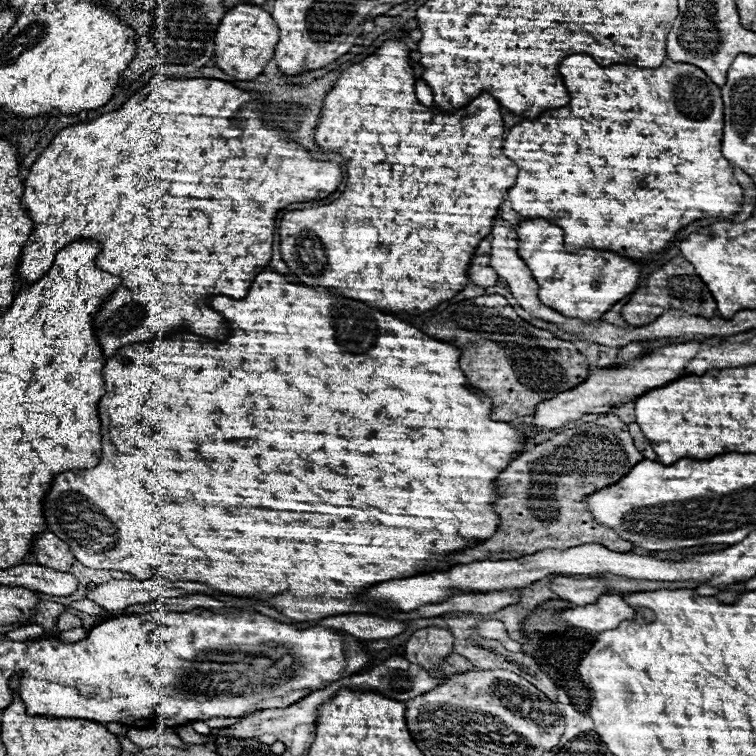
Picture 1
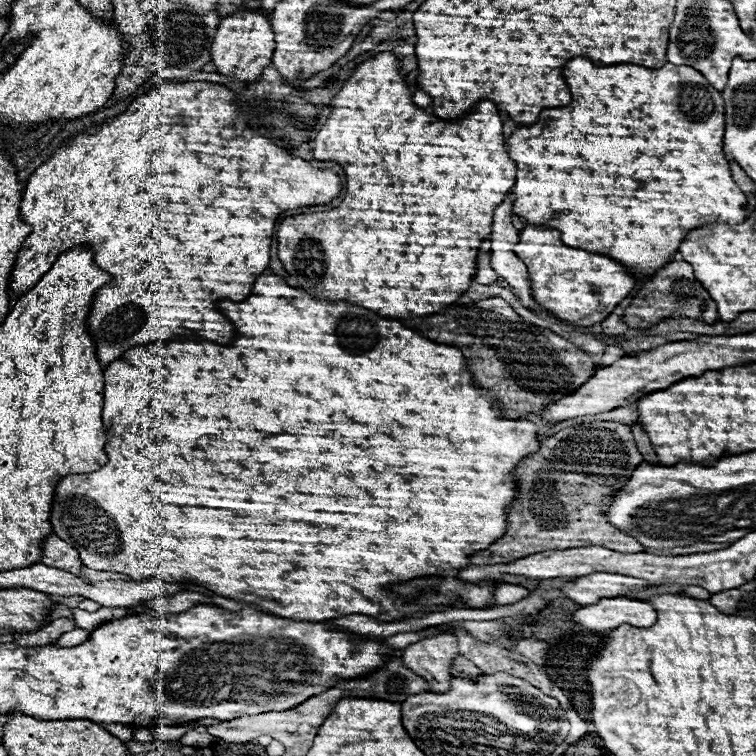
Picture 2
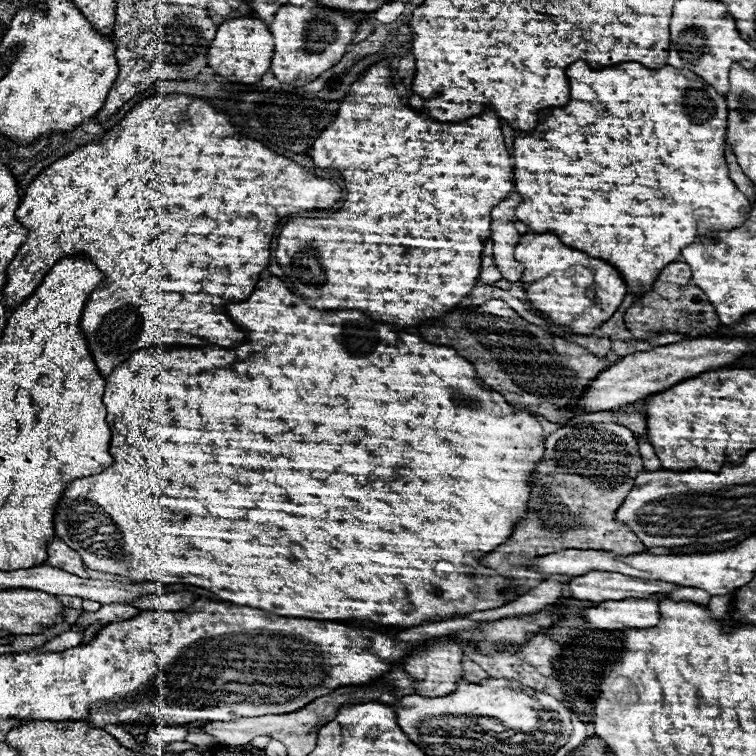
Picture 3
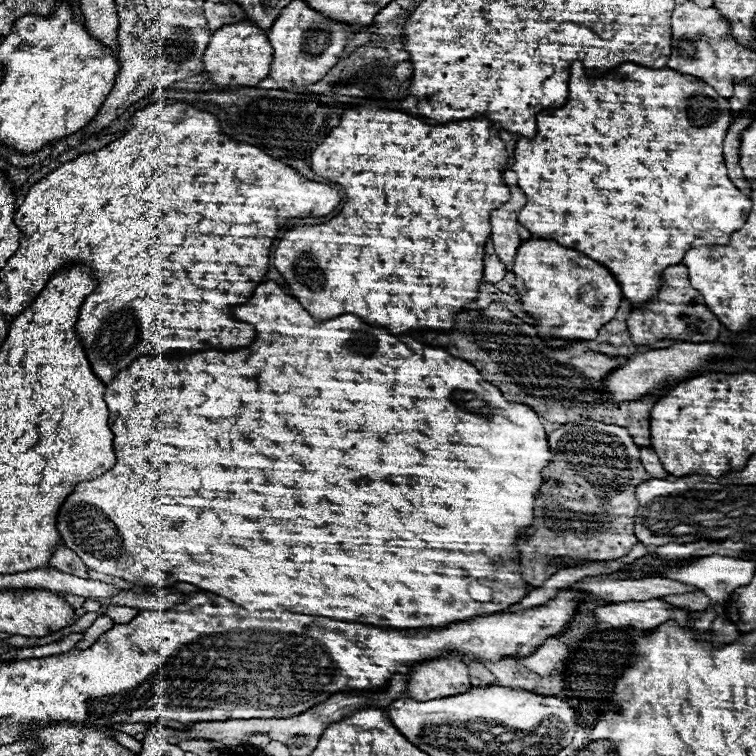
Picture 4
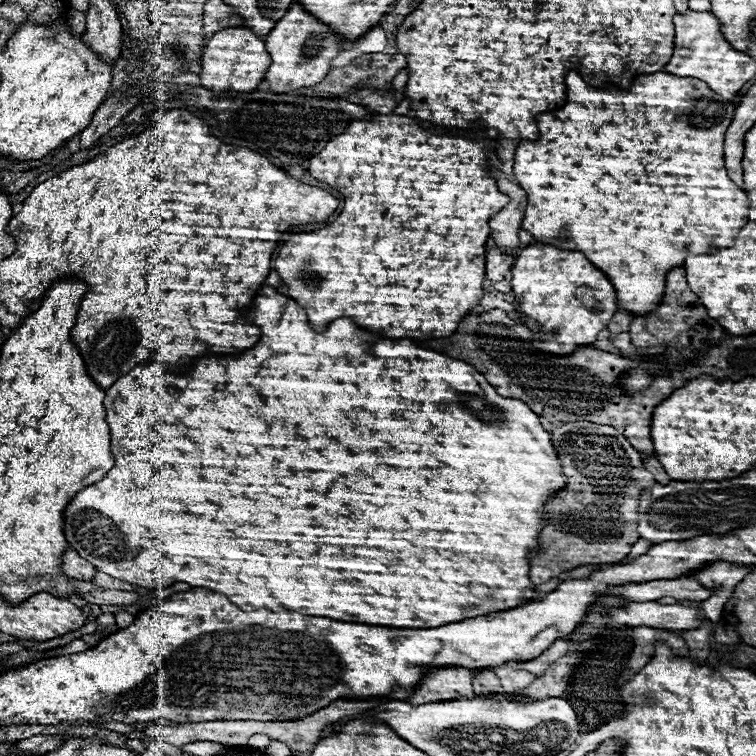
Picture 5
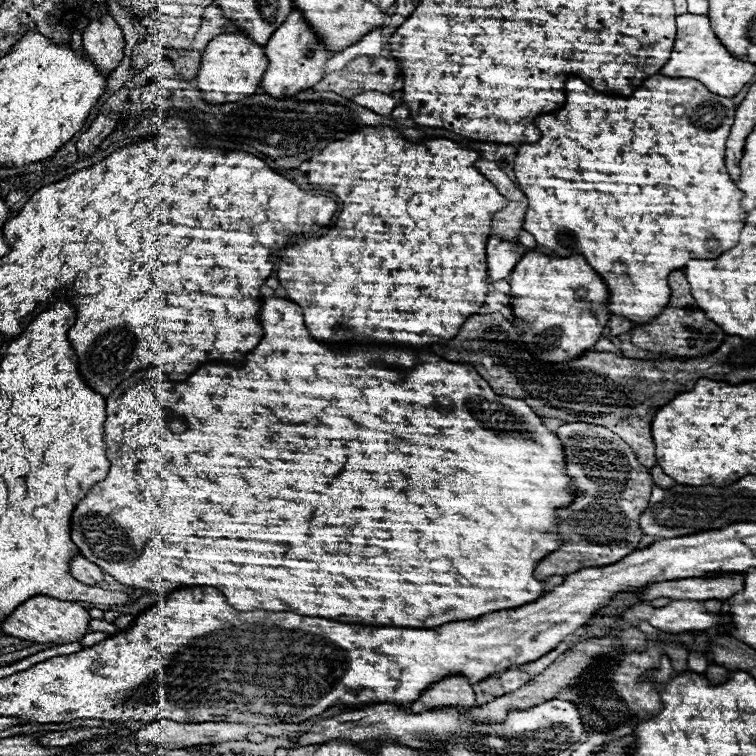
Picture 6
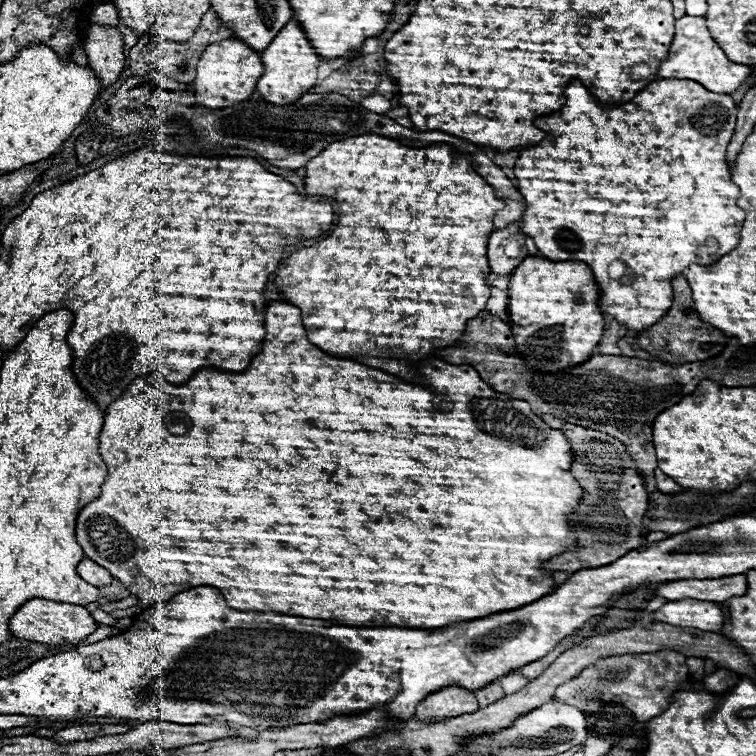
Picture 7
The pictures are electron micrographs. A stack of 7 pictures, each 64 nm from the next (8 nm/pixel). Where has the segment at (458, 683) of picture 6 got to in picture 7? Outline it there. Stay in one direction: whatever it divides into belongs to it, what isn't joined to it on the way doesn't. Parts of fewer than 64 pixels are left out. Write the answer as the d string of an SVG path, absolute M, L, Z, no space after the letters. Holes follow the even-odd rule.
M448 686L430 694L416 706L416 720L420 722L440 722L446 718L456 718L468 712L476 712L476 696L464 688Z

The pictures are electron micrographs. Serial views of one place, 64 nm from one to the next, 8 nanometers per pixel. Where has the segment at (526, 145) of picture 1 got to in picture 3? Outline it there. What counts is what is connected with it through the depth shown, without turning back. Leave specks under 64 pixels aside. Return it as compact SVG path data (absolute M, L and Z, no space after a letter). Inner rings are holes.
M574 62L566 68L570 82L570 102L556 110L542 110L538 114L538 126L534 132L522 132L514 140L514 184L522 194L522 204L516 208L516 218L524 222L530 232L546 234L552 232L560 238L562 244L582 250L592 258L606 260L616 266L620 276L624 278L628 292L634 296L642 296L656 282L656 276L662 268L676 262L680 258L682 248L700 240L700 236L710 236L720 230L740 228L750 214L750 200L736 188L736 184L728 178L728 164L724 160L724 142L726 142L726 116L728 106L724 96L720 96L712 86L706 86L694 72L678 70L672 66L664 66L658 70L648 70L636 62L624 62L618 66L610 66L604 70L592 70L586 62Z

